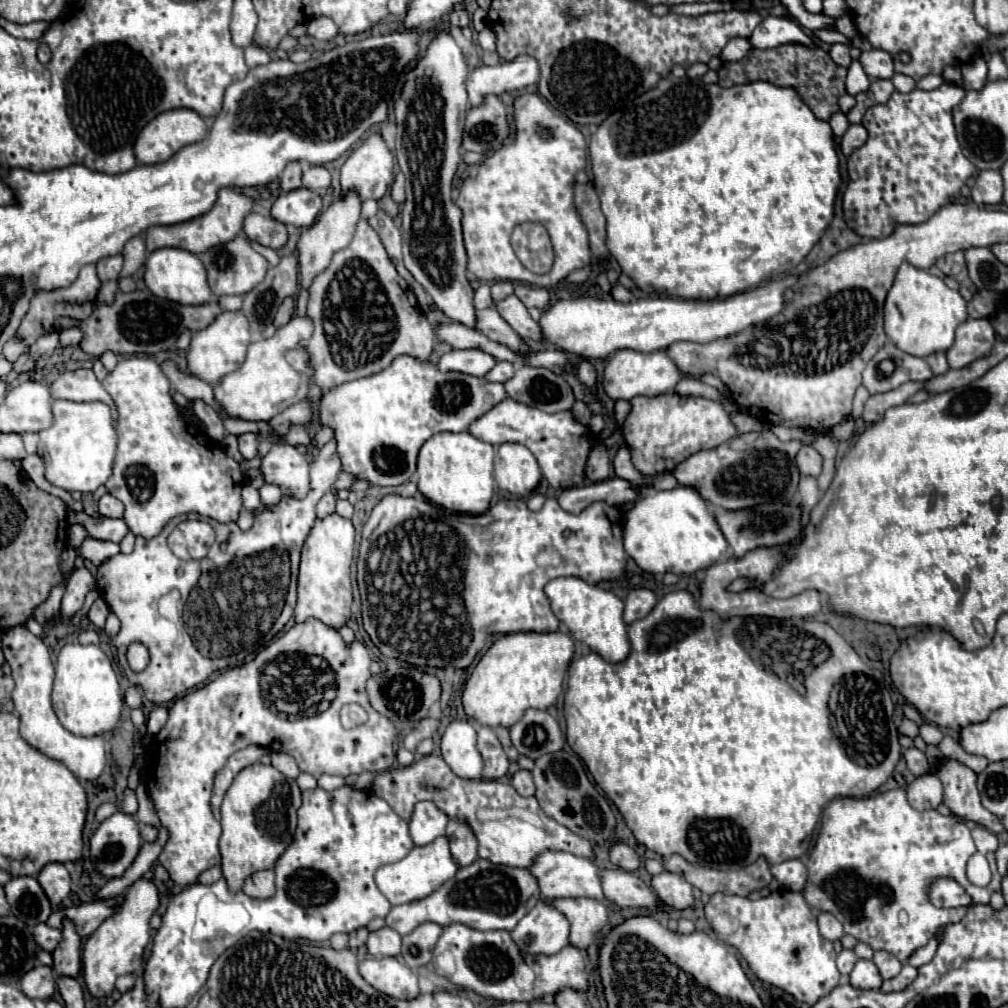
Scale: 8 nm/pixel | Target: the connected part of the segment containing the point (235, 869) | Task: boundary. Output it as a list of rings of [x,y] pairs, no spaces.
[[[253,763],[239,771],[227,789],[221,805],[223,835],[221,865],[231,891],[239,891],[243,881],[261,869],[271,869],[281,853],[293,841],[297,829],[297,809],[301,807],[301,789],[295,779],[285,777],[273,765]]]

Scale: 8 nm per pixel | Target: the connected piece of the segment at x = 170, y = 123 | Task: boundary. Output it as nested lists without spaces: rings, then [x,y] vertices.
[[[179,107],[179,109],[171,109],[171,111],[163,111],[159,113],[155,119],[151,119],[143,131],[139,133],[137,141],[135,141],[135,157],[139,163],[143,165],[151,165],[151,163],[161,163],[161,161],[167,161],[173,153],[177,153],[181,147],[185,145],[191,145],[191,143],[197,143],[201,141],[205,135],[207,135],[207,129],[205,129],[205,121],[201,119],[201,115],[193,109],[185,109],[185,107]]]

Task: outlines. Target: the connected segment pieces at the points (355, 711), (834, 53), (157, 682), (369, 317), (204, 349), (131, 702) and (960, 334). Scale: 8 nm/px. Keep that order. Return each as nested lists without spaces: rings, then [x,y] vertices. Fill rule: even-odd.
[[[345,705],[341,711],[341,719],[343,719],[343,725],[355,727],[355,725],[363,725],[367,721],[367,713],[359,705]]]
[[[837,43],[837,45],[831,47],[829,55],[831,55],[831,59],[833,59],[837,65],[841,65],[841,67],[849,67],[849,63],[851,63],[851,57],[849,57],[849,45]]]
[[[331,439],[327,445],[323,445],[317,459],[311,463],[311,491],[305,499],[297,501],[291,497],[283,497],[277,507],[261,509],[255,515],[253,527],[245,533],[239,531],[239,527],[235,523],[225,525],[225,523],[217,523],[211,519],[209,525],[215,529],[217,541],[213,543],[213,547],[205,559],[181,561],[181,559],[173,557],[171,549],[167,547],[169,533],[179,525],[179,517],[173,517],[165,525],[161,535],[157,535],[153,539],[137,537],[135,549],[131,555],[119,553],[99,567],[97,589],[99,589],[101,597],[107,601],[109,609],[121,621],[121,631],[117,633],[117,637],[113,637],[113,645],[117,647],[119,663],[121,663],[127,679],[131,683],[139,685],[149,701],[153,701],[155,705],[165,705],[165,703],[185,695],[185,691],[193,689],[195,685],[207,681],[209,675],[213,675],[215,671],[245,663],[285,627],[285,623],[293,617],[295,597],[297,597],[297,585],[285,585],[285,583],[289,583],[289,577],[291,577],[291,565],[293,563],[297,565],[301,547],[317,519],[315,517],[317,501],[325,493],[333,491],[333,485],[341,471],[343,469],[341,469],[341,459],[337,455],[337,441]],[[172,591],[181,591],[181,611],[183,611],[183,621],[185,621],[185,633],[189,633],[189,637],[181,637],[179,627],[173,621],[159,615],[159,609],[157,609],[159,599]],[[131,643],[143,643],[149,649],[149,657],[151,657],[149,665],[139,673],[131,671],[131,667],[125,659],[127,647]]]
[[[365,219],[359,221],[357,233],[351,245],[337,251],[333,255],[331,265],[313,279],[309,293],[311,295],[309,295],[307,313],[313,319],[315,331],[313,331],[313,337],[305,341],[305,349],[309,349],[311,365],[315,369],[313,383],[317,383],[323,391],[343,385],[347,381],[375,375],[383,371],[385,367],[389,367],[395,357],[405,355],[405,353],[421,361],[429,359],[435,345],[433,327],[423,315],[423,311],[419,309],[413,289],[409,289],[407,281],[397,273],[391,259],[387,257],[387,251],[379,235],[369,227]]]
[[[225,311],[209,327],[193,333],[191,347],[187,353],[189,371],[207,383],[221,381],[227,373],[235,371],[245,361],[245,351],[249,343],[251,343],[251,329],[247,317],[241,311]]]
[[[129,687],[124,695],[125,703],[131,709],[140,708],[142,705],[142,693],[139,687]]]
[[[967,319],[957,327],[955,343],[945,353],[951,369],[961,369],[975,359],[989,355],[995,343],[995,329],[989,319]]]

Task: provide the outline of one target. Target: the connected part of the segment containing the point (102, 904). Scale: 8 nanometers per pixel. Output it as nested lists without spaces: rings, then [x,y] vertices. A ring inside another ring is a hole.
[[[121,897],[57,909],[51,913],[47,925],[55,929],[63,929],[63,919],[69,919],[75,923],[77,933],[81,937],[89,937],[101,925],[101,921],[105,921],[105,917],[113,915],[113,909],[117,909],[117,905],[121,905]]]

